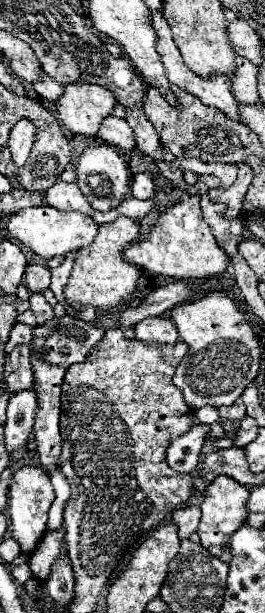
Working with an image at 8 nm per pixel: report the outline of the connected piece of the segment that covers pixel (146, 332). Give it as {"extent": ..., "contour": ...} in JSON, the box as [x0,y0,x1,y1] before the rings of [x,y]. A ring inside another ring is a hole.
{"extent":[136,317,180,343],"contour":[[[150,317],[136,325],[136,339],[142,343],[170,343],[180,341],[180,335],[170,319]]]}

